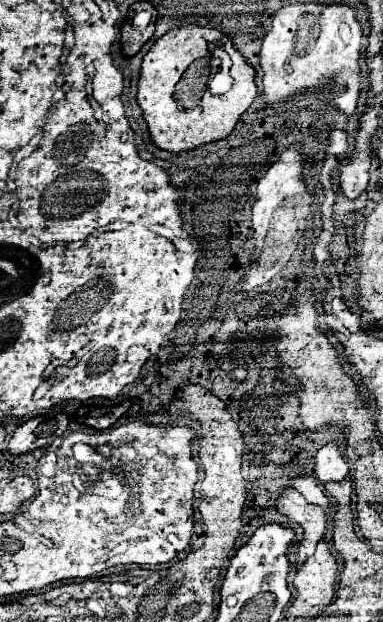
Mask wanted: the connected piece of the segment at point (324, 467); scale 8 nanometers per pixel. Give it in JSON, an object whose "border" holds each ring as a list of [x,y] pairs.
{"border":[[[336,441],[326,443],[314,457],[314,471],[316,477],[326,483],[326,481],[342,481],[348,477],[350,471],[350,463],[344,457],[344,447]]]}

